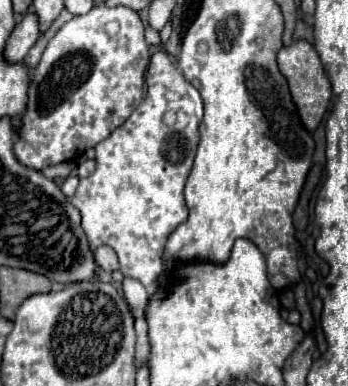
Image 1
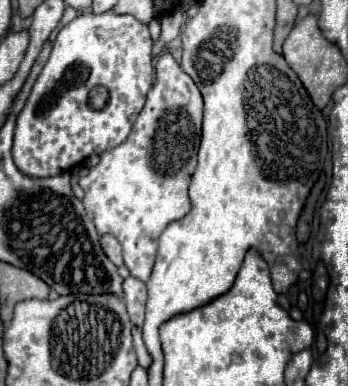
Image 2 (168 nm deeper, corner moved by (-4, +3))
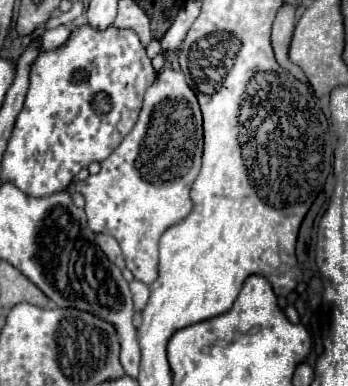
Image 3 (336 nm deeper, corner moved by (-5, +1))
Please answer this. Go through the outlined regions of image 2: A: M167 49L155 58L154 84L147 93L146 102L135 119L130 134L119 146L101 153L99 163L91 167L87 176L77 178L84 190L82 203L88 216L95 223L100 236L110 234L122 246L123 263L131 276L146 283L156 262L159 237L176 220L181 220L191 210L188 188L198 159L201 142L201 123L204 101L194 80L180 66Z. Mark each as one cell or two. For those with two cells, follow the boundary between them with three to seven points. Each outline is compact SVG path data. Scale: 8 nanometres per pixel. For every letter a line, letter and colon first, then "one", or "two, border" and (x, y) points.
A: one

